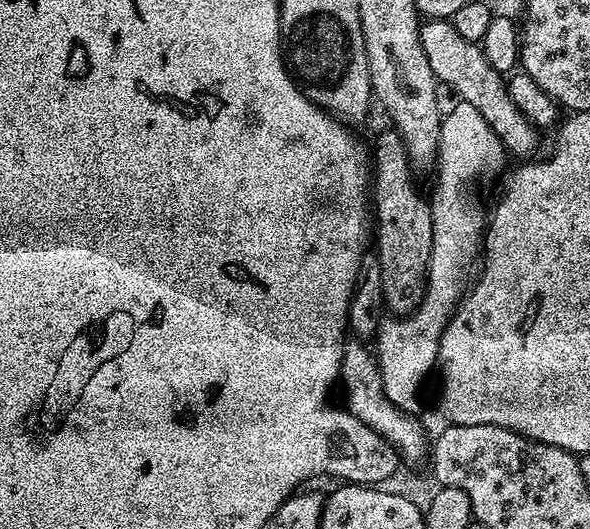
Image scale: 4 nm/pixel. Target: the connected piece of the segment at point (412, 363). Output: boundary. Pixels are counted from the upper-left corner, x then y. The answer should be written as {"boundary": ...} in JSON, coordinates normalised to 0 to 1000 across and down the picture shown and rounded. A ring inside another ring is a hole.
{"boundary":[[[776,189],[764,210],[751,214],[739,308],[742,331],[736,336],[736,361],[727,361],[725,367],[732,401],[732,484],[725,491],[722,550],[708,580],[695,594],[649,599],[637,641],[637,675],[647,737],[664,756],[664,764],[690,775],[698,784],[710,781],[708,773],[715,767],[715,728],[737,698],[749,629],[785,561],[783,516],[795,507],[797,495],[812,493],[814,474],[820,465],[820,397],[817,405],[810,342],[815,336],[837,336],[844,327],[849,331],[859,319],[858,299],[861,301],[861,285],[854,280],[854,272],[841,257],[841,250],[827,242],[827,227],[820,227],[820,219],[814,219],[814,212],[800,204],[800,197]]]}

